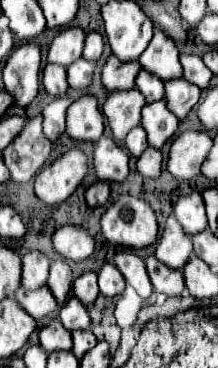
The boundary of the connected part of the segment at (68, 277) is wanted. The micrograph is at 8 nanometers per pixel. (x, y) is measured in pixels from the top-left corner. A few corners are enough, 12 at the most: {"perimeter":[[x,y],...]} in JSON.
{"perimeter":[[66,260],[50,264],[46,286],[58,304],[66,302],[72,272]]}

